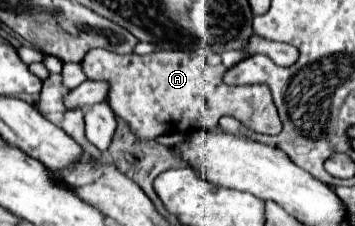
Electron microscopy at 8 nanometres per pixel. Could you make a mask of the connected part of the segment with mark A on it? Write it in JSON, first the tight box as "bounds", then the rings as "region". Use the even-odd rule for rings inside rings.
{"bounds":[82,49,282,139],"region":[[[92,49],[82,61],[84,73],[88,79],[110,81],[108,105],[116,115],[120,115],[130,129],[140,139],[156,139],[164,133],[190,133],[194,129],[214,129],[222,115],[230,115],[240,123],[248,125],[256,133],[278,135],[282,131],[282,123],[278,119],[278,111],[274,107],[268,85],[244,85],[232,87],[222,81],[224,67],[208,65],[208,61],[198,51],[154,51],[150,55],[116,55],[106,49]]]}

